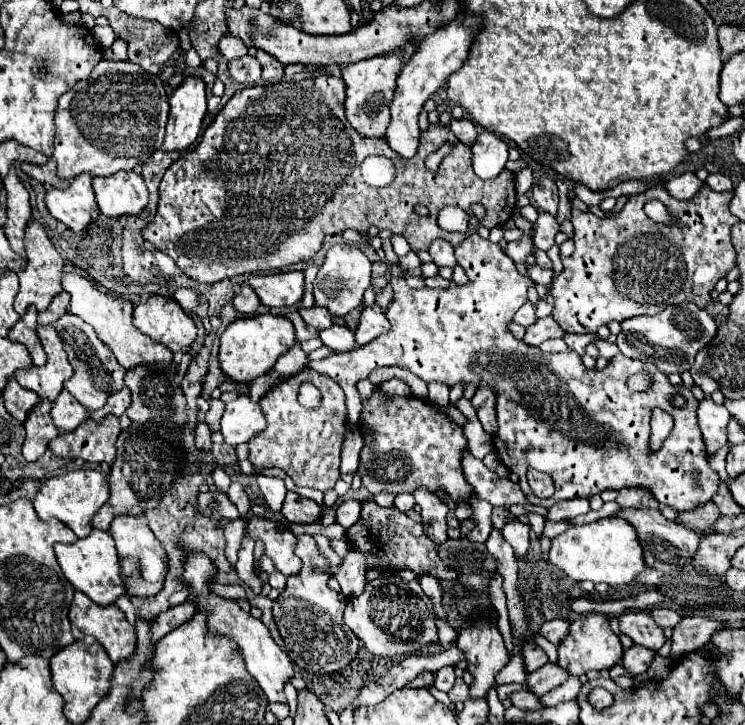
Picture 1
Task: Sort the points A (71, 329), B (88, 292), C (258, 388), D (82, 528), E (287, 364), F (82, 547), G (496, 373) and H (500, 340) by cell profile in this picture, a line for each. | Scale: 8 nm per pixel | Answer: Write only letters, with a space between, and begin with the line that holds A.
A
B
C E
D
F
G H

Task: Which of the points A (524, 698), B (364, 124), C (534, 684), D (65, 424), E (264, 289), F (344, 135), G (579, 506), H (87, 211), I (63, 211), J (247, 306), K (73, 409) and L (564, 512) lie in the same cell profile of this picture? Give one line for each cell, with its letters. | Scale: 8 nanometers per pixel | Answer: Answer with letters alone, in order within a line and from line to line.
A
B
C
D K
E
F
G L
H I
J

